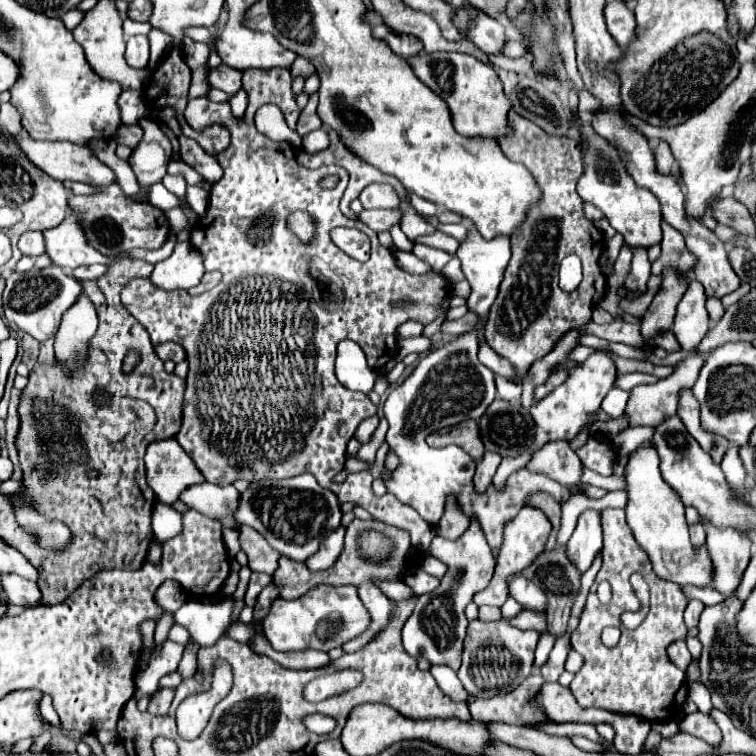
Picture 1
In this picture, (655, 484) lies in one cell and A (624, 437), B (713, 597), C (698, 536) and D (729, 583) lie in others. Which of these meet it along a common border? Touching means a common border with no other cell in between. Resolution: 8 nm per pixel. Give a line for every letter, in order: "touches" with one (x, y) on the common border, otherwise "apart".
A: touches (630, 454)
B: touches (697, 586)
C: touches (690, 539)
D: touches (713, 563)

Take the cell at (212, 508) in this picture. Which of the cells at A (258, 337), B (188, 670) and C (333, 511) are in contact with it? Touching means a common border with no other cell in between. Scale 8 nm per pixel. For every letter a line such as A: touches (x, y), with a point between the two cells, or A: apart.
A: touches (217, 484)
B: apart
C: touches (236, 510)

